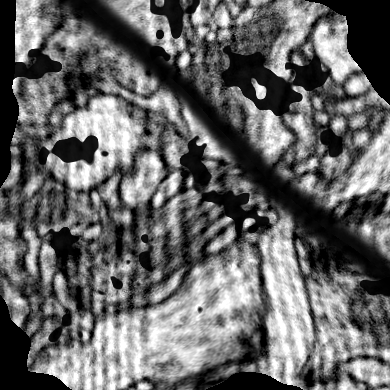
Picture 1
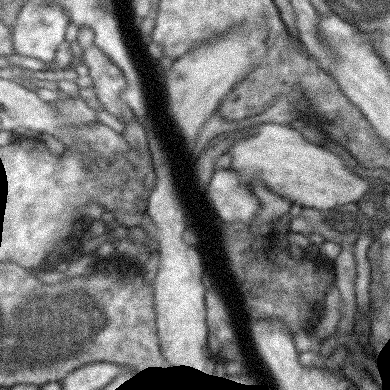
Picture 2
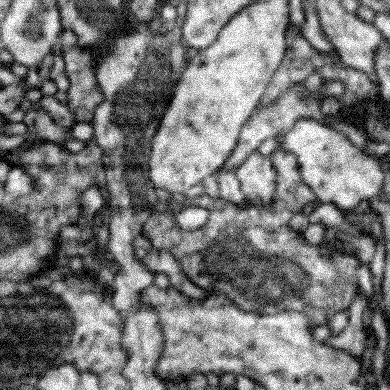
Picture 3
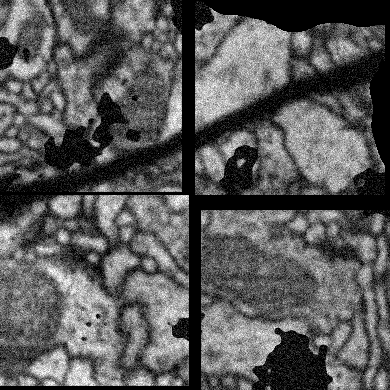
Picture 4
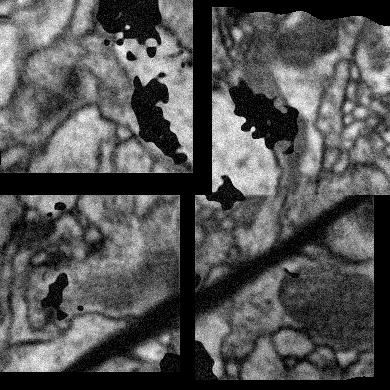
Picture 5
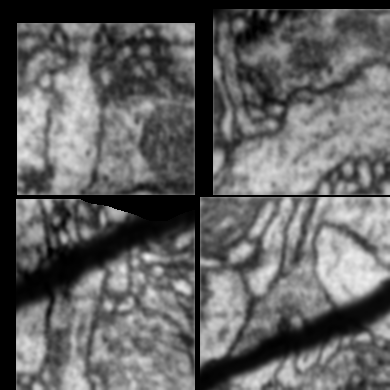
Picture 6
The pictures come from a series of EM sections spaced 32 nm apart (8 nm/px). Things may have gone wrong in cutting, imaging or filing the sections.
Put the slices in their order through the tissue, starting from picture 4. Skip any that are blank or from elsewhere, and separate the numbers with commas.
4, 3, 5, 6, 2, 1

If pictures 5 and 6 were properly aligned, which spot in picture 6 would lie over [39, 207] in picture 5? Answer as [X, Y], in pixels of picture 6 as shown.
[242, 385]

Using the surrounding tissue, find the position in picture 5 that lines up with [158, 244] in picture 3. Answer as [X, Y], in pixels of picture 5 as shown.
[221, 260]

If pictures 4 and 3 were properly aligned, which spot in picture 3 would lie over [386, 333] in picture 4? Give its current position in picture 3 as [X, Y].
[382, 324]

